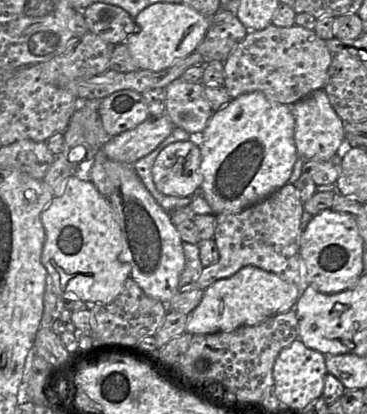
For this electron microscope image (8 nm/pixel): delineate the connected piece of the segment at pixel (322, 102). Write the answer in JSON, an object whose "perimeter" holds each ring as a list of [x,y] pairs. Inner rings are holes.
{"perimeter":[[[319,89],[290,106],[295,119],[294,142],[305,160],[327,161],[345,146],[344,122],[334,111],[327,93]]]}

